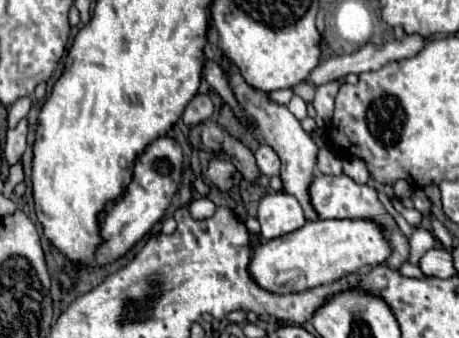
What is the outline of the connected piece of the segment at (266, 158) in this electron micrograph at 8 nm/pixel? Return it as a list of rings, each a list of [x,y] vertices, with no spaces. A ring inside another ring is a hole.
[[[260,145],[258,147],[256,161],[258,161],[258,167],[260,167],[260,171],[264,175],[272,177],[272,175],[278,175],[280,173],[280,157],[268,145]]]

